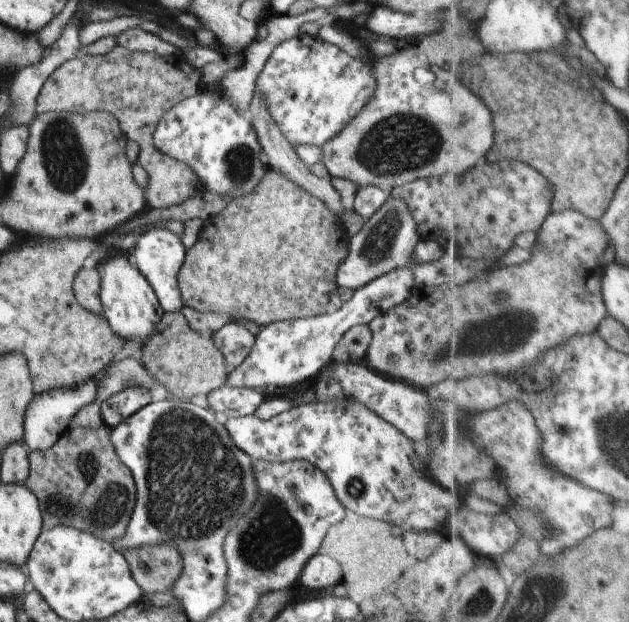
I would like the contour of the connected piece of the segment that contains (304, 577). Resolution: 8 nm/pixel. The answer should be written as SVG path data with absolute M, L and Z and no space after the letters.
M315 554L301 569L297 579L299 588L304 590L331 589L333 585L341 582L340 565L323 554Z

